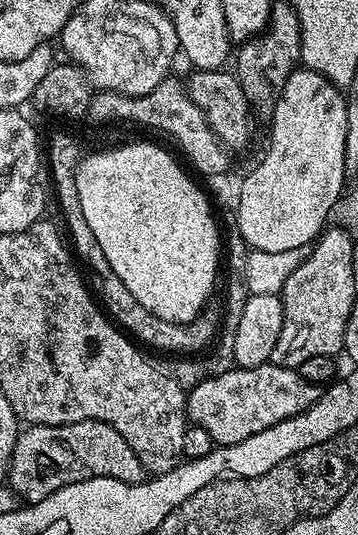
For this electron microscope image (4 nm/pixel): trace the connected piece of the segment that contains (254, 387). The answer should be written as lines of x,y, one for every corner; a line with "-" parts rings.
237,367
189,389
185,410
192,426
207,429
214,444
230,447
303,413
315,405
321,393
318,384
309,383
292,367

